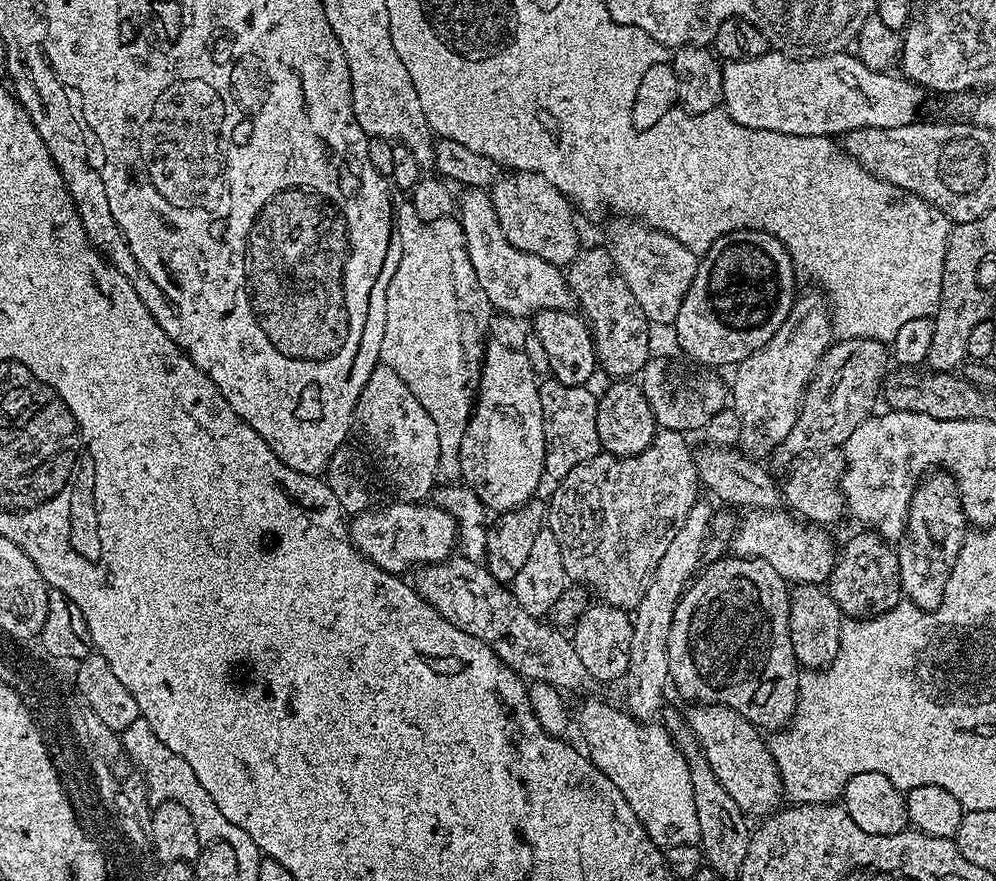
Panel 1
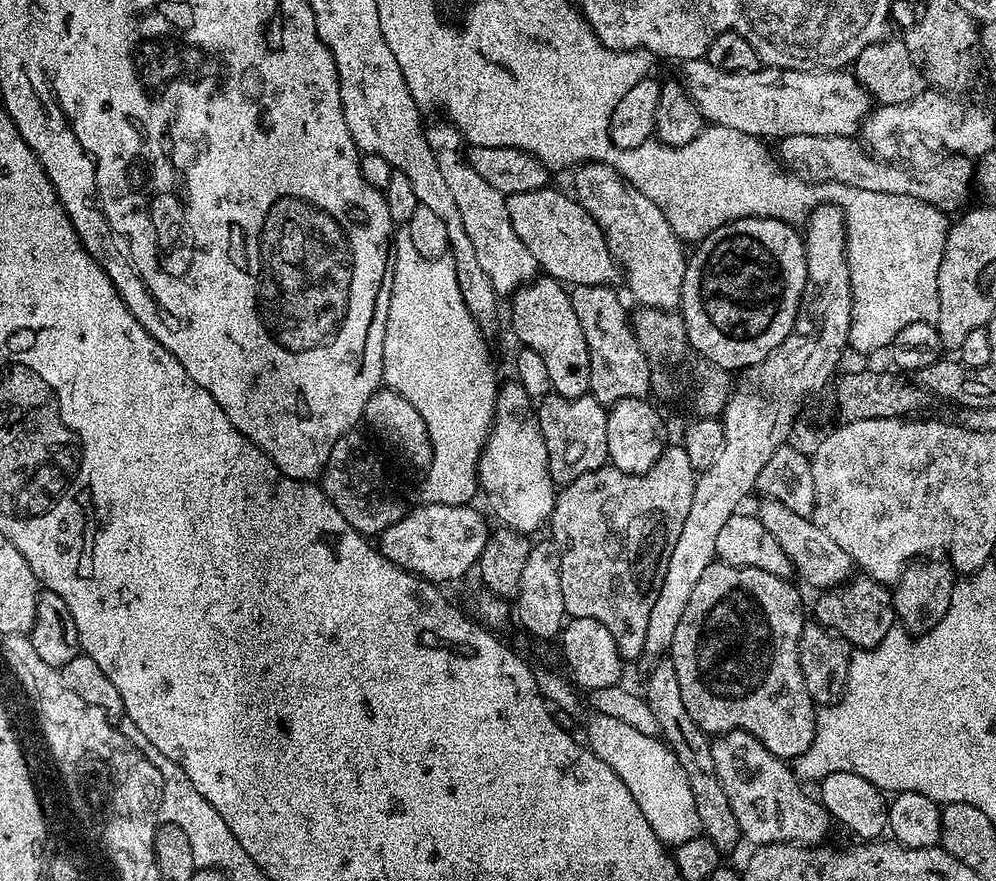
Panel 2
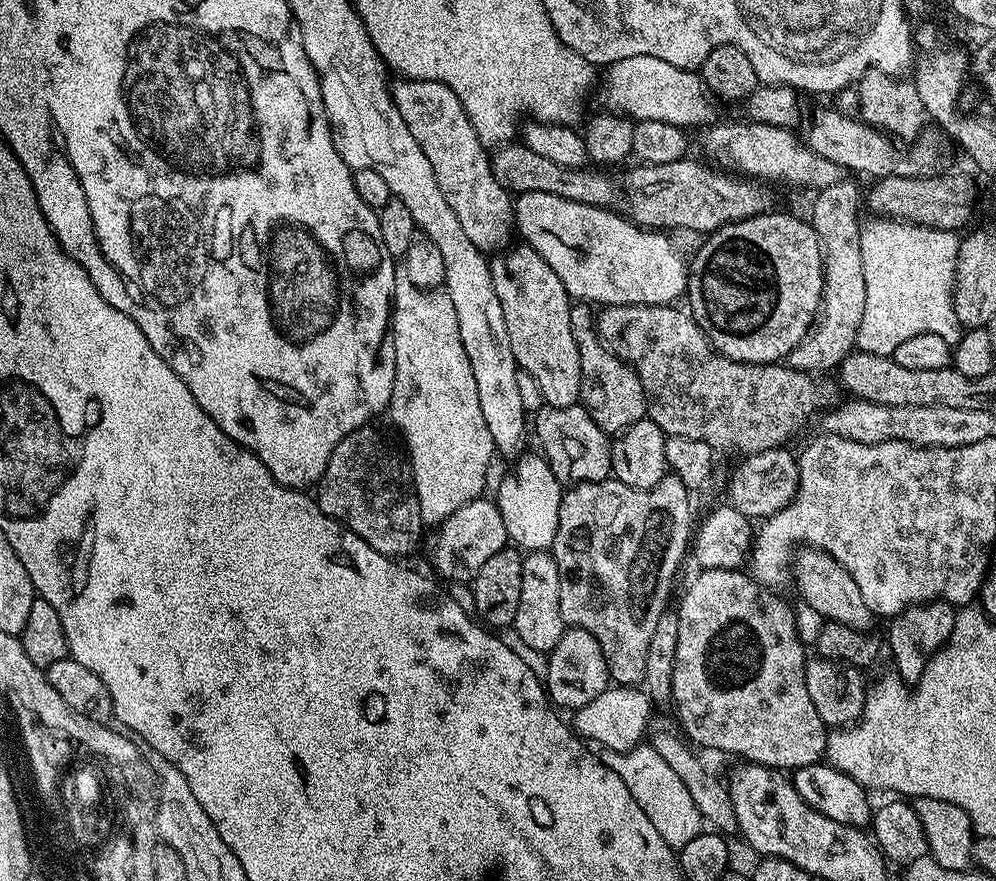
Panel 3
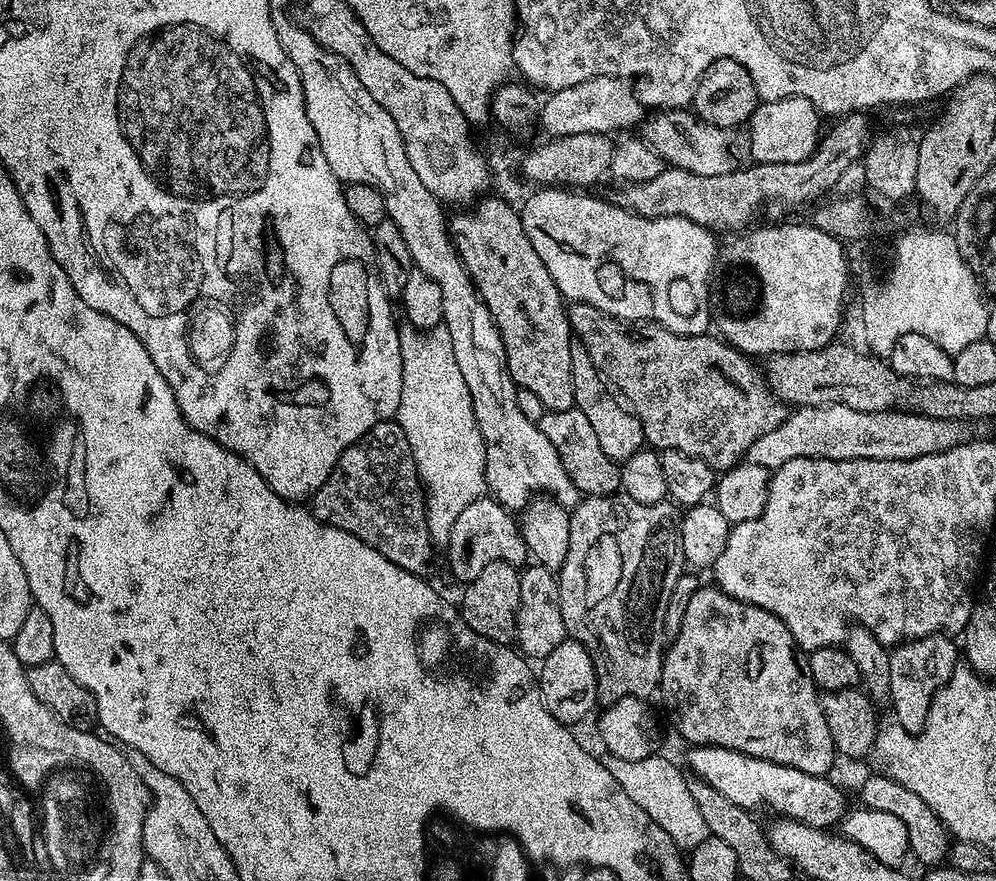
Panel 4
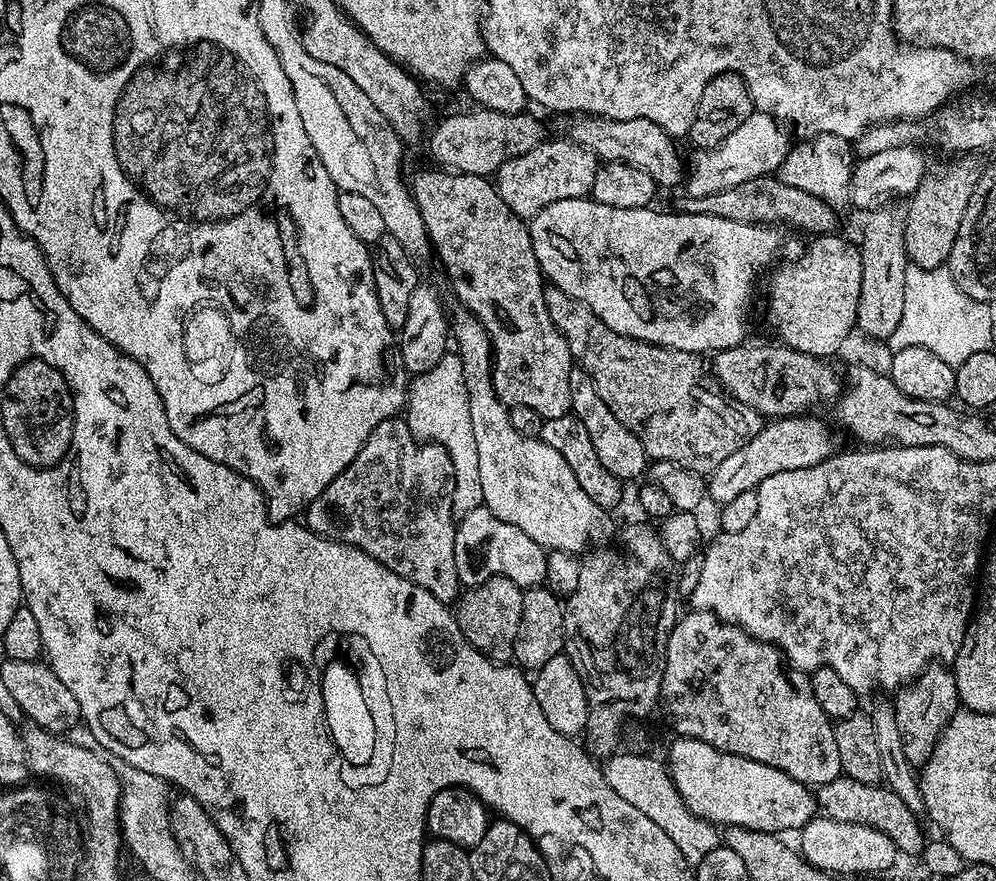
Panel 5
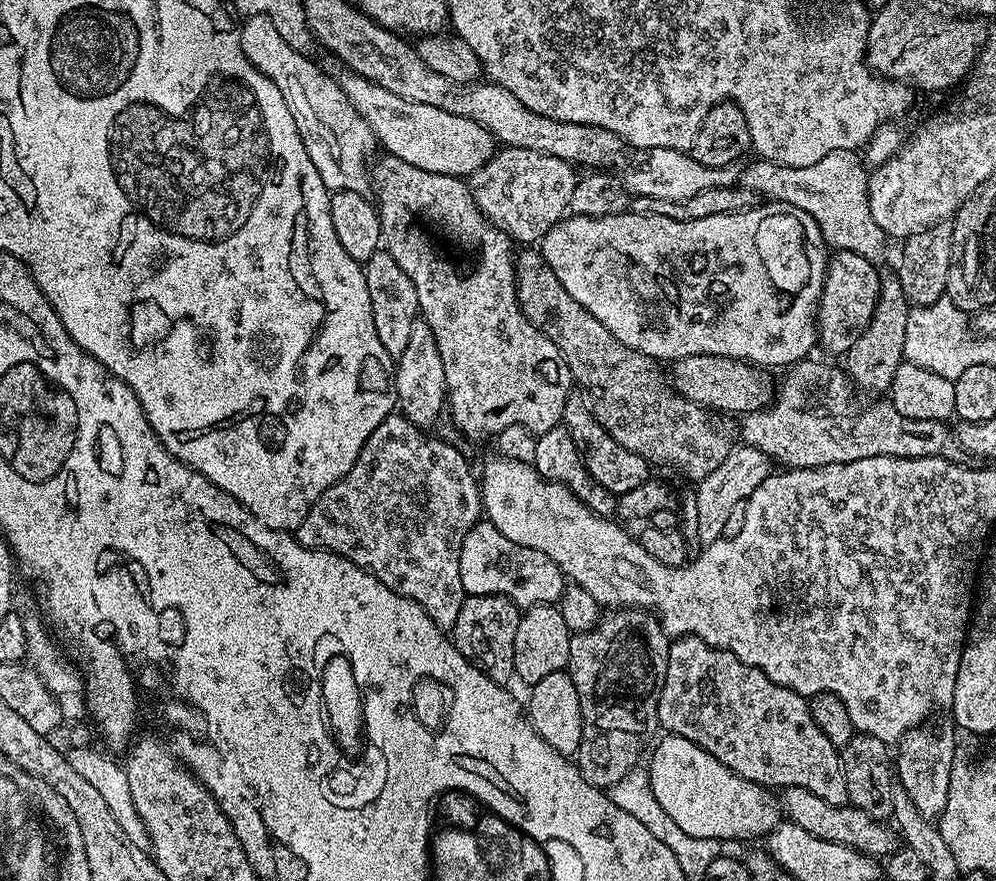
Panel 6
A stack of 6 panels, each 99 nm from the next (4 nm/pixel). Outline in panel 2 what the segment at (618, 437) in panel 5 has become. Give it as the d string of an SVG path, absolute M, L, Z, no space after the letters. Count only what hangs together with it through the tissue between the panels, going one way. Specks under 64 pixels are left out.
M583 282L577 284L570 295L574 314L578 314L578 322L582 326L582 334L586 334L586 346L590 350L589 393L605 406L630 398L647 397L652 392L652 375L646 354L642 354L642 346L638 346L638 338L632 329L629 309L624 309L615 287Z

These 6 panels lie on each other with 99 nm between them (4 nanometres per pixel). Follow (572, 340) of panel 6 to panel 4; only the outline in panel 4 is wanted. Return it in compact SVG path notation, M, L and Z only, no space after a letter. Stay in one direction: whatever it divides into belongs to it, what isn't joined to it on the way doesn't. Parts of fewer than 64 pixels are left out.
M575 302L567 305L568 321L572 327L572 334L575 339L582 342L582 346L586 346L586 354L590 354L590 358L594 362L594 366L598 366L600 375L608 381L609 385L622 397L623 403L627 405L630 411L642 422L642 430L644 431L644 439L653 449L656 450L682 450L682 454L690 454L694 458L698 458L702 462L706 462L711 468L717 470L727 470L735 468L747 457L750 446L754 446L754 442L758 442L758 438L762 438L762 434L770 434L770 430L782 426L782 422L788 417L790 411L789 405L772 393L768 386L768 381L764 378L764 373L759 367L756 368L751 359L739 352L737 348L725 342L723 339L717 338L712 334L703 336L683 336L682 334L674 334L670 330L666 330L661 324L651 322L625 322L619 320L617 316L606 314L602 310L598 310L589 304L578 304Z

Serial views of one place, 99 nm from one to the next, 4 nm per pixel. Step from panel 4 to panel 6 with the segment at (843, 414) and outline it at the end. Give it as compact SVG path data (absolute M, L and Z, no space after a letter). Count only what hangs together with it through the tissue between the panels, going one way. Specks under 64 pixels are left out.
M736 446L726 458L726 462L722 462L722 466L714 470L714 474L710 474L695 485L694 491L698 502L698 535L704 546L713 544L724 536L726 518L730 518L730 510L734 510L734 506L744 504L748 496L754 494L754 490L758 490L758 486L762 486L764 479L773 475L773 472L773 461L768 459L765 452L757 448Z

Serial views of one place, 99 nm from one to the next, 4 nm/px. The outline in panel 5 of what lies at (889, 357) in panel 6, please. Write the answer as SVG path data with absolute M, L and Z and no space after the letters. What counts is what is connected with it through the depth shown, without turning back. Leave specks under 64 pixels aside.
M907 207L880 208L869 214L858 239L862 258L862 288L858 294L856 328L880 342L887 341L894 330L898 330L906 302L906 270L910 267L904 237L907 217Z

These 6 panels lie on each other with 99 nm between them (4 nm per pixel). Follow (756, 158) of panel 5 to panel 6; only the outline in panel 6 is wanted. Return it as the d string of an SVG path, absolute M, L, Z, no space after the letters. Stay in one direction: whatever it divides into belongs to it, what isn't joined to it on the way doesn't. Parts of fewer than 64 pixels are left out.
M645 148L640 156L622 173L624 189L631 197L663 198L666 202L682 202L682 198L694 198L701 190L710 190L718 186L733 187L739 181L741 169L736 164L725 168L702 166L692 157L691 151L670 150L669 148Z

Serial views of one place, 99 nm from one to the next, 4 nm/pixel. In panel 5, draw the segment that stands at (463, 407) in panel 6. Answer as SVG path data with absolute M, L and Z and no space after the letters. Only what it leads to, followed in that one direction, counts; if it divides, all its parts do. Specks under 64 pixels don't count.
M451 170L435 171L416 172L410 176L410 191L428 231L431 251L440 259L452 283L453 294L488 332L492 343L492 381L496 396L508 408L530 406L530 410L538 410L543 420L569 415L572 411L570 370L574 361L570 346L566 346L566 338L562 338L558 326L550 322L550 310L546 310L544 297L546 277L534 254L532 234L525 217L514 214L514 210L502 202L489 177Z

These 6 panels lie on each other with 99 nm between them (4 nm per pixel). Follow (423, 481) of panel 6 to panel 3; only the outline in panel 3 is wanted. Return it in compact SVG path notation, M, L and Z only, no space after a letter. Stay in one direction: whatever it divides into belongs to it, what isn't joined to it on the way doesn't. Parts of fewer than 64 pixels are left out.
M372 426L356 428L330 454L314 499L330 518L365 540L378 554L408 558L420 544L422 521L412 485L412 469Z

